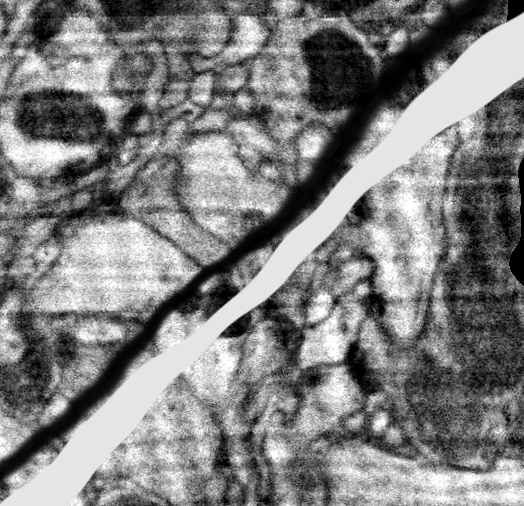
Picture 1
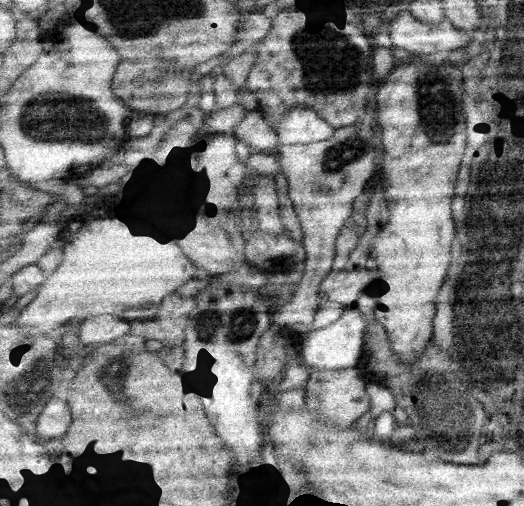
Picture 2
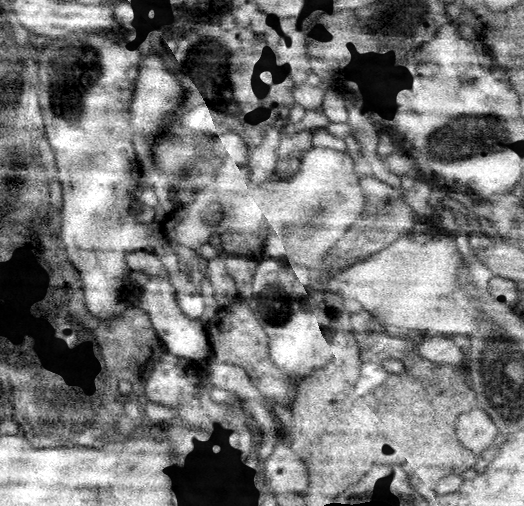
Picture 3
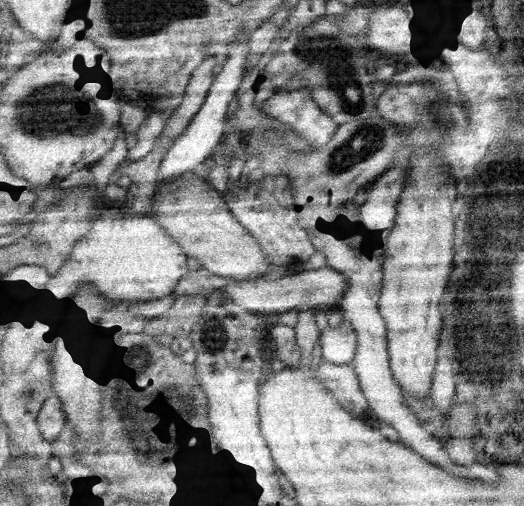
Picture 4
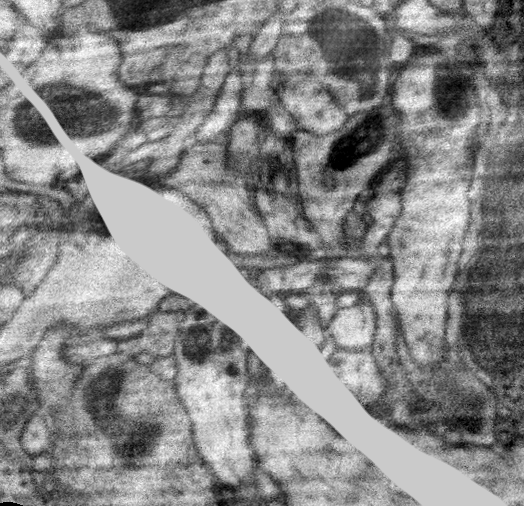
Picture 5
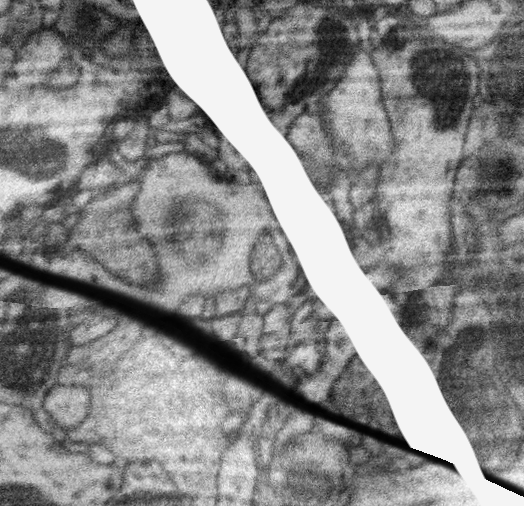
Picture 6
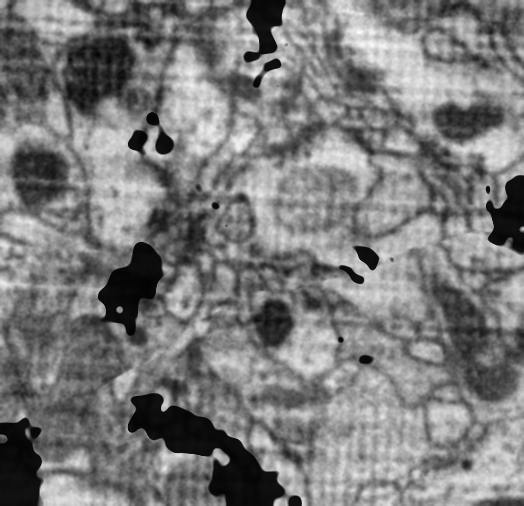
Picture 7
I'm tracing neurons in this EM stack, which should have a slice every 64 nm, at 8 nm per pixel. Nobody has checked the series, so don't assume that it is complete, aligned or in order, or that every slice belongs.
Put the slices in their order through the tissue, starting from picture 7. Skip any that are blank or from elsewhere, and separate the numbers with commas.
7, 6, 3, 1, 2, 5, 4

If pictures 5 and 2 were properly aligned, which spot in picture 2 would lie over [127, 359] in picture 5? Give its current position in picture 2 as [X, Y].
[145, 341]

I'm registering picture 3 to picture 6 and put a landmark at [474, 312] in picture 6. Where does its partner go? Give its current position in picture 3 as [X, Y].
[66, 295]

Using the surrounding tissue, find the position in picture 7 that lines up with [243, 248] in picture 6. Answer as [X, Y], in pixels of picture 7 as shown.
[261, 213]

